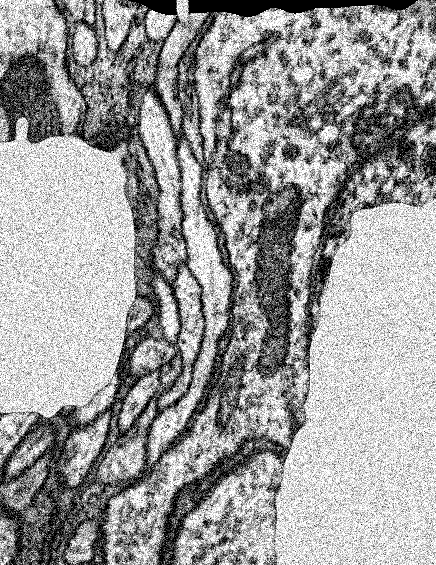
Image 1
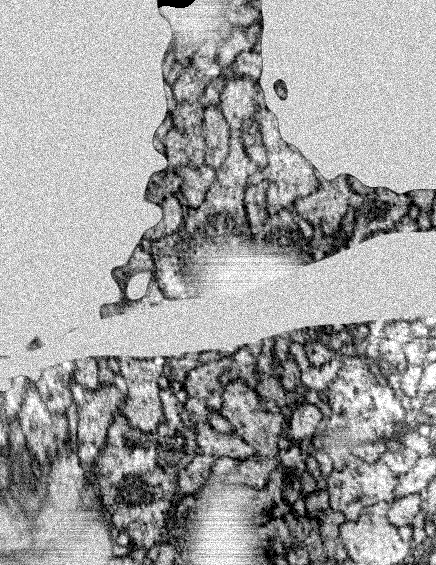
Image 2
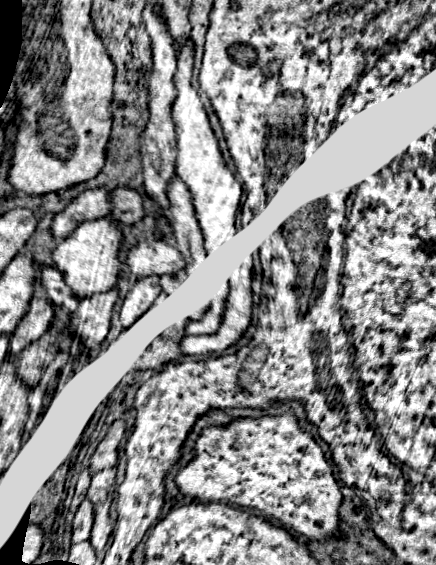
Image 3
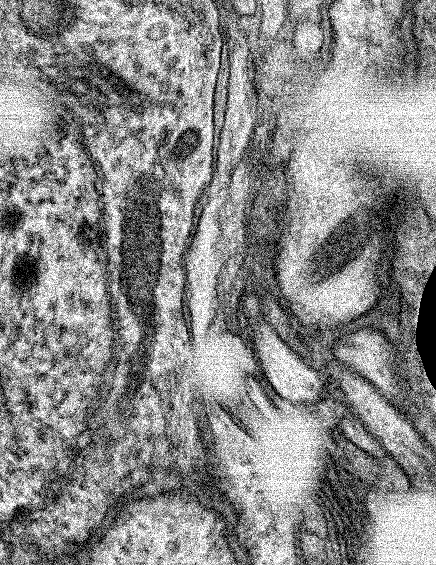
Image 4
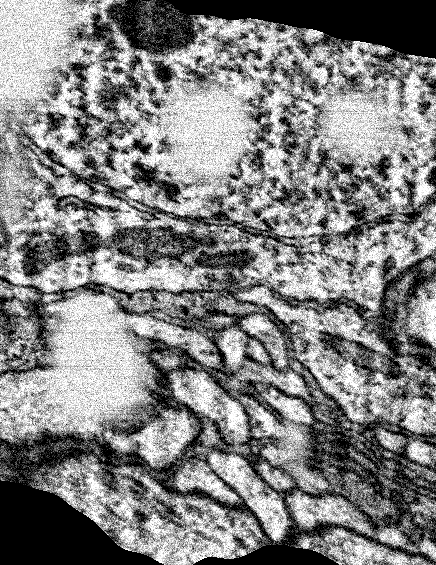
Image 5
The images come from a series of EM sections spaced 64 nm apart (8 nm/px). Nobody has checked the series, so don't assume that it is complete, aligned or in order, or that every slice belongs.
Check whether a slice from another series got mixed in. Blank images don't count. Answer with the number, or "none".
2

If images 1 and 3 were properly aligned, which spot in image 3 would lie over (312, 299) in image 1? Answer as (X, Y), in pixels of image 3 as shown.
(352, 234)

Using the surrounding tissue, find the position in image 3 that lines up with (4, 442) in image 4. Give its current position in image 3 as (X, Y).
(422, 382)

